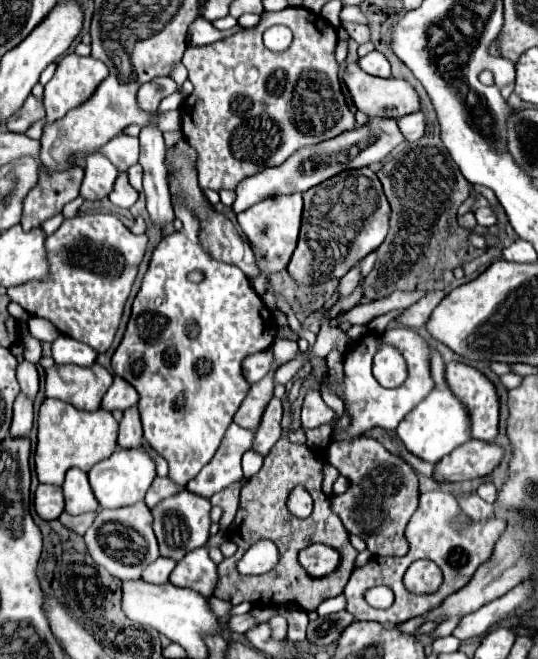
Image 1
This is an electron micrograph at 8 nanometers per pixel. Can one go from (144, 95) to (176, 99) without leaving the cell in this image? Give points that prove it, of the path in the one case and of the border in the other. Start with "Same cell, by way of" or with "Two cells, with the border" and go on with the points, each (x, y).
Two cells, with the border (158, 111), (158, 107), (161, 103), (161, 100), (163, 100), (163, 98), (166, 98), (167, 96), (170, 96), (171, 94), (174, 94), (177, 91)

